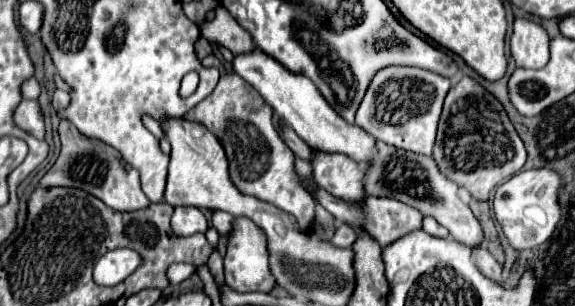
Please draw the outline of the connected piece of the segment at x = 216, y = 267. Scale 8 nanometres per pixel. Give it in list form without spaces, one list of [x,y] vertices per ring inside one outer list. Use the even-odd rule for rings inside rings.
[[[214,251],[214,253],[210,255],[210,259],[208,259],[208,269],[210,269],[210,273],[212,273],[212,277],[214,277],[216,285],[218,285],[218,287],[220,287],[220,285],[224,285],[224,273],[222,273],[222,257],[218,255],[218,251]]]

